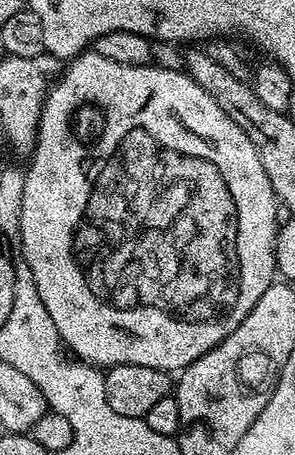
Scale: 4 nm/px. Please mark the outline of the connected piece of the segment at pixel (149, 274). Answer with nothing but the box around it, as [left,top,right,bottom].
[18,50,278,374]

